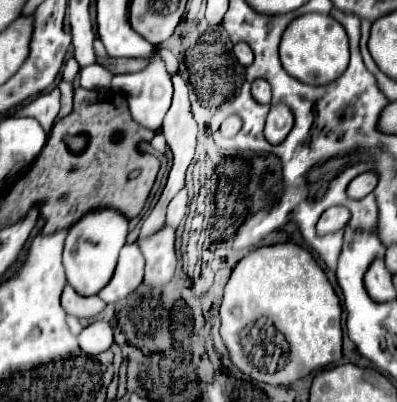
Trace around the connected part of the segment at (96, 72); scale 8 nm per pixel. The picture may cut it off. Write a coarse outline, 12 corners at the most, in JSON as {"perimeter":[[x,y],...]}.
{"perimeter":[[82,67],[84,89],[110,89],[112,73],[106,67]]}

